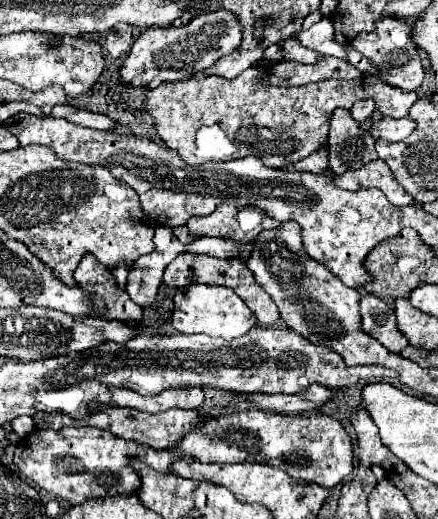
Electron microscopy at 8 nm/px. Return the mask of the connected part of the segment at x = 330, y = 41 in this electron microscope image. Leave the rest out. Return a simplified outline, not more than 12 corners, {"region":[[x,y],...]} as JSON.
{"region":[[327,17],[299,31],[303,47],[347,61],[347,45],[335,41]]}

